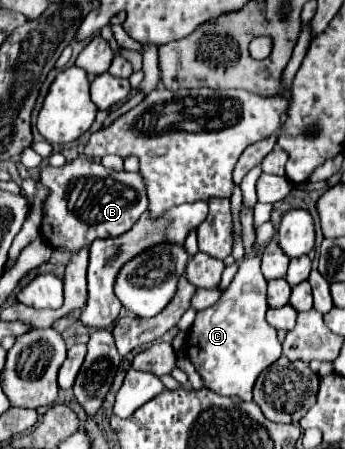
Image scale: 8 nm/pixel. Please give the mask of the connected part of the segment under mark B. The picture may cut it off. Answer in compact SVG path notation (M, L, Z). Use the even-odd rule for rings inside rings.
M75 159L63 167L47 165L45 169L41 169L39 179L45 187L51 189L45 205L45 217L41 223L41 237L47 239L55 249L63 249L69 253L91 245L93 239L107 239L125 233L147 211L149 205L145 183L139 171L113 171L105 169L101 163Z

